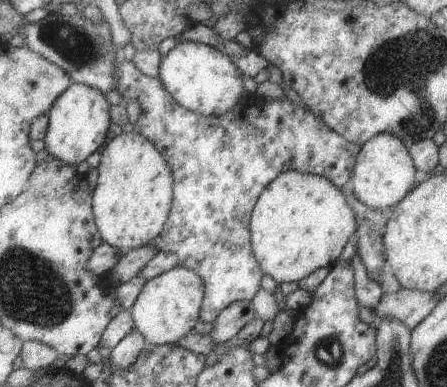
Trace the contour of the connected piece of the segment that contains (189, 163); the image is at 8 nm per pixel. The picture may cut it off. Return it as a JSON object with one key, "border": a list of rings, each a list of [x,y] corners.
{"border":[[[114,46],[114,54],[117,54],[116,60],[114,60],[114,80],[116,80],[116,90],[119,92],[120,96],[123,99],[123,102],[129,100],[136,100],[138,106],[140,106],[140,114],[137,120],[133,123],[134,132],[141,134],[146,140],[149,140],[155,147],[156,150],[160,151],[162,158],[168,163],[170,167],[170,172],[172,173],[173,183],[173,197],[170,207],[170,212],[168,213],[168,218],[164,222],[160,234],[156,235],[156,238],[152,241],[154,248],[160,252],[171,252],[176,254],[178,258],[178,265],[181,267],[186,267],[190,270],[193,270],[194,273],[198,274],[202,279],[202,284],[204,288],[203,299],[200,305],[199,310],[199,320],[204,322],[213,322],[213,320],[220,314],[220,311],[223,308],[226,308],[228,304],[236,300],[251,300],[251,298],[258,292],[260,289],[260,280],[262,280],[262,271],[254,254],[252,252],[250,244],[250,213],[252,212],[254,203],[258,196],[260,196],[260,191],[270,182],[275,176],[290,170],[296,170],[300,173],[310,173],[318,176],[327,178],[334,186],[337,186],[339,189],[342,189],[344,186],[348,185],[350,176],[352,176],[352,167],[354,166],[354,161],[356,154],[360,150],[360,145],[356,143],[348,142],[344,140],[336,132],[332,132],[328,126],[324,126],[324,122],[320,122],[320,118],[316,118],[306,107],[301,104],[292,104],[290,100],[287,100],[286,97],[280,98],[280,100],[264,100],[261,99],[257,94],[245,93],[240,98],[240,102],[236,102],[236,106],[220,116],[207,116],[203,117],[198,114],[194,114],[190,110],[186,110],[183,106],[180,106],[170,94],[166,92],[162,82],[159,78],[150,78],[149,76],[144,76],[132,64],[132,61],[126,60],[122,56],[122,53],[118,53],[118,48]]]}

